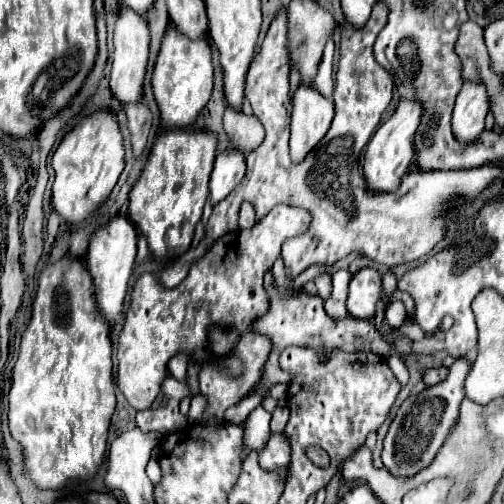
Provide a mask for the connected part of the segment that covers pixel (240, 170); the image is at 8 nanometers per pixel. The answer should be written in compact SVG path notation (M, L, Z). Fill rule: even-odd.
M239 150L217 154L209 180L211 204L215 206L217 202L221 202L235 188L235 184L241 182L243 176L245 176L245 154L241 154Z

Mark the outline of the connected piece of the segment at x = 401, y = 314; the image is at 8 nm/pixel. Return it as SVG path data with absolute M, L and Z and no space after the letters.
M395 301L385 308L385 321L392 328L399 328L403 325L408 314L402 301Z

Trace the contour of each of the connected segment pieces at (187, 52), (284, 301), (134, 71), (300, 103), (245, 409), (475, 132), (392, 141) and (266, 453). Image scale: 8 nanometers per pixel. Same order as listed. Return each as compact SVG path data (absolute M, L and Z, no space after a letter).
M169 26L153 68L151 82L157 106L161 110L161 124L165 128L193 126L213 92L213 64L207 40L189 40L185 34L177 32L175 26Z
M271 272L265 274L265 290L269 294L269 310L265 312L265 316L257 318L251 324L251 330L257 334L265 334L273 348L269 354L269 360L265 362L261 380L257 384L257 392L265 392L269 390L273 384L289 384L289 374L285 370L281 370L279 366L279 354L287 348L287 346L307 346L307 348L315 348L327 354L325 360L331 358L333 348L341 348L347 352L357 352L357 350L371 350L375 354L381 354L385 358L391 356L393 344L387 342L383 338L383 334L375 328L375 324L371 324L369 320L361 320L361 318L353 318L353 316L345 316L339 320L333 320L331 316L327 316L325 308L323 308L323 298L321 296L309 296L307 292L295 292L289 298L281 298L279 292L273 286L273 278Z
M121 8L117 24L115 24L113 44L115 44L115 54L113 54L113 70L111 70L111 92L121 104L141 102L143 80L145 80L145 72L147 72L147 62L149 62L147 22L143 22L143 18L139 18L137 14L131 14L129 10Z
M299 86L293 94L291 114L291 158L301 164L307 154L323 140L333 120L333 100L323 98L313 86Z
M249 394L249 396L243 398L239 404L227 408L225 420L227 420L227 422L235 422L235 424L243 424L243 418L247 418L247 414L249 414L255 406L259 406L259 404L263 402L263 398L265 398L265 394Z
M465 82L453 110L453 134L459 142L469 144L485 130L485 116L489 112L489 96L483 84Z
M401 100L395 114L385 124L381 124L375 136L369 140L365 150L365 162L363 162L363 176L371 192L395 192L399 188L401 178L407 174L411 160L415 156L411 138L419 126L419 118L423 114L421 110L423 106L419 106L419 102Z
M273 434L267 440L263 452L259 452L259 464L263 470L281 470L291 464L291 448L287 446L287 438L283 434Z

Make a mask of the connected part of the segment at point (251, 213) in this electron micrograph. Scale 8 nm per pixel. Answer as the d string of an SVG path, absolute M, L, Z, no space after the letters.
M243 202L239 212L239 228L253 228L255 226L255 210L251 204Z

